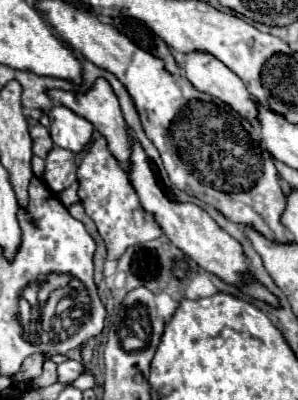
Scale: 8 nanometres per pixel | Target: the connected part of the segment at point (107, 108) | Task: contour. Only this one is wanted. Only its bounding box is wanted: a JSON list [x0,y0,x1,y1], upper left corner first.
[52,78,132,172]

